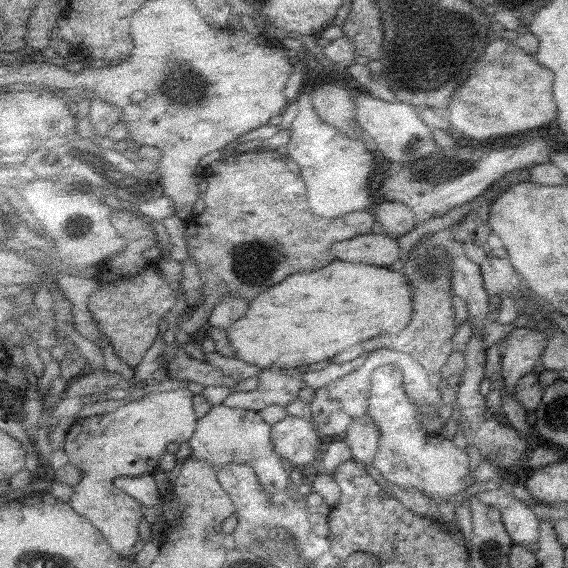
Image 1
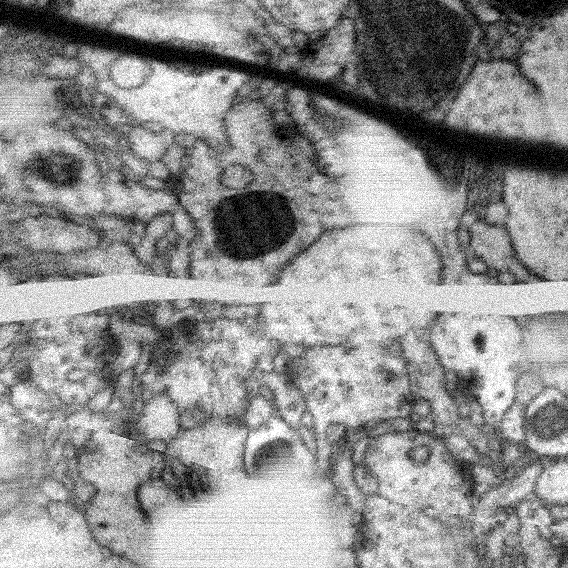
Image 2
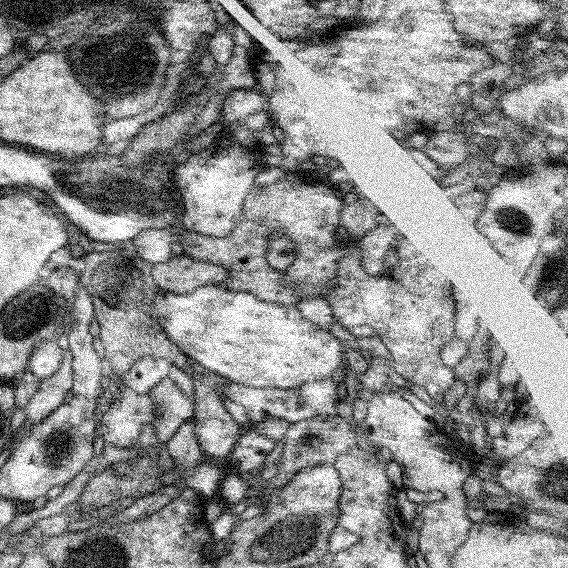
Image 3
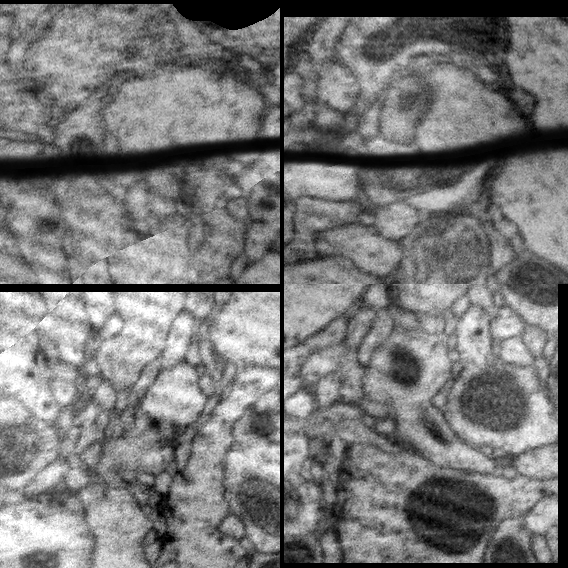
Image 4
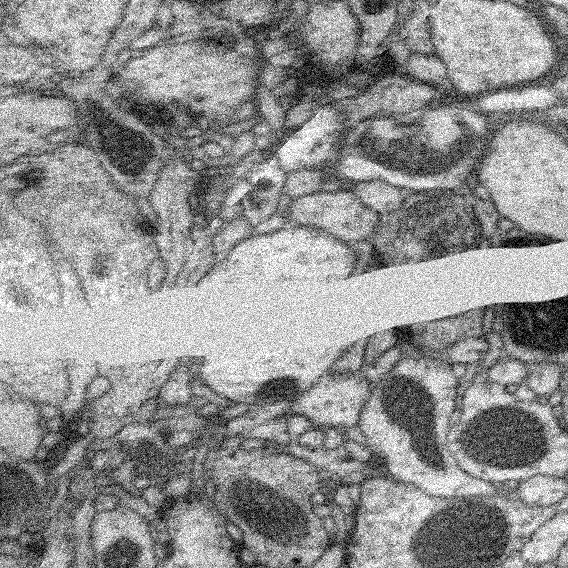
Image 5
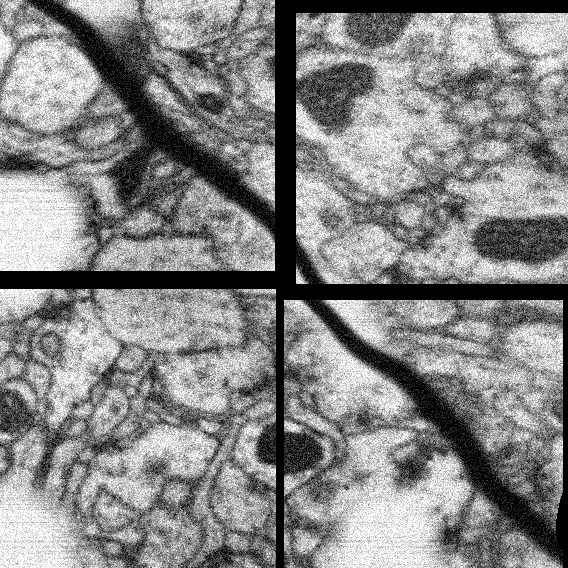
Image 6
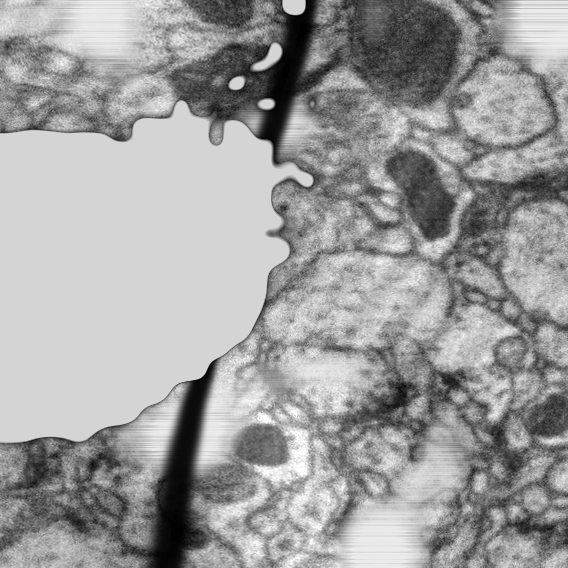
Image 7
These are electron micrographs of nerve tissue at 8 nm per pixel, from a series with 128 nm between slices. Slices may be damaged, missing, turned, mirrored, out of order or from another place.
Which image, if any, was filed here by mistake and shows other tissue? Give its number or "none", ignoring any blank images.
none

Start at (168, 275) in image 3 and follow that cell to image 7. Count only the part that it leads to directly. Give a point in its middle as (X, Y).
(389, 240)

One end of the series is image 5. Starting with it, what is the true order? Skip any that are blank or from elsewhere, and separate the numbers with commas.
5, 4, 3, 1, 2, 7, 6

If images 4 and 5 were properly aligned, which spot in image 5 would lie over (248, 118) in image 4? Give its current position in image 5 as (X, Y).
(254, 80)

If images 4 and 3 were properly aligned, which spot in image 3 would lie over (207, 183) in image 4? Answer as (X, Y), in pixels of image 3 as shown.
(309, 217)

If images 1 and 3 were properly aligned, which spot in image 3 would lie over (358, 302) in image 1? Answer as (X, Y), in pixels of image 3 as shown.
(186, 320)

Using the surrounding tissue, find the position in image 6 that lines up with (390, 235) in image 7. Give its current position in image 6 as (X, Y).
(157, 215)

